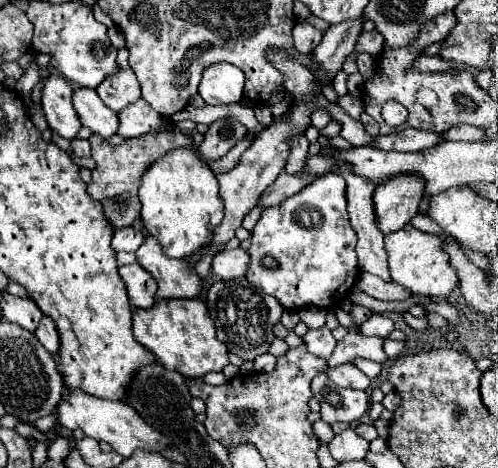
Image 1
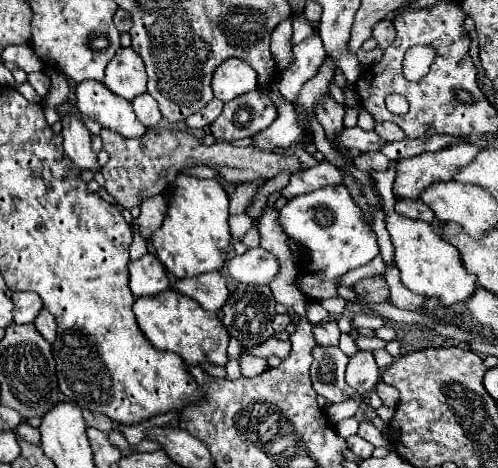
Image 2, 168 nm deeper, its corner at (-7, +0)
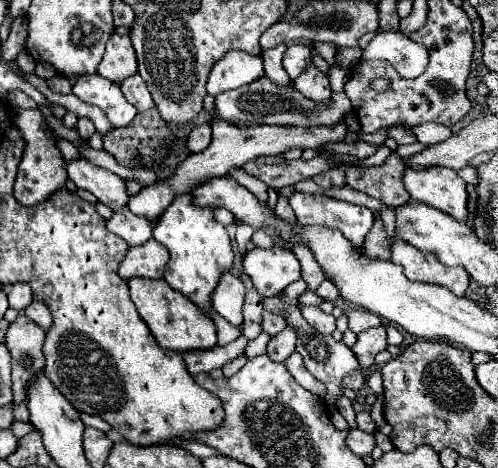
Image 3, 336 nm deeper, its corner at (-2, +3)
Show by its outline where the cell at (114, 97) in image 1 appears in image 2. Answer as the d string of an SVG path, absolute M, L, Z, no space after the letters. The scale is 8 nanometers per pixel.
M120 47L114 55L114 59L106 67L106 77L104 85L124 97L124 99L134 99L136 95L146 93L146 71L140 55L132 51L132 47Z

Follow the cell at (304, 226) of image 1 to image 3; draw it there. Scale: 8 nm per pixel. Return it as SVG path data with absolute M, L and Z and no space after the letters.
M295 192L289 198L289 206L293 208L297 222L301 226L325 226L325 228L335 228L341 230L343 236L347 236L347 240L353 244L355 250L363 248L365 236L367 232L371 232L373 228L373 212L365 206L357 206L357 204L349 204L345 200L337 200L337 198L329 198L323 194L307 194L307 192Z

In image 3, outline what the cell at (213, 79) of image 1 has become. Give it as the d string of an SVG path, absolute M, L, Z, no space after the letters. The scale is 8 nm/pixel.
M227 52L211 70L207 80L207 92L217 96L221 92L251 84L263 74L263 60L247 52Z

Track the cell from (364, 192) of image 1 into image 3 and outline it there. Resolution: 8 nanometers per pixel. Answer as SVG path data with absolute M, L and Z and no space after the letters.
M313 64L311 68L307 68L307 72L303 72L303 76L299 76L295 80L295 88L309 100L329 106L331 104L331 86L329 86L329 78L325 74L321 74Z

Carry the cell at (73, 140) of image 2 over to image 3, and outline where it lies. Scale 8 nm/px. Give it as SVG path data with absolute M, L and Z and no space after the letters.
M83 156L67 162L67 174L77 184L77 188L89 190L99 202L111 206L113 210L125 206L129 200L125 184L117 174L95 166Z

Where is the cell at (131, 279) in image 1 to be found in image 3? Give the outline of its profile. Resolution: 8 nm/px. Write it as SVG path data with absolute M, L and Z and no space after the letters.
M151 238L143 246L129 248L125 260L119 266L119 276L123 280L131 280L131 278L161 280L167 262L169 262L169 252Z

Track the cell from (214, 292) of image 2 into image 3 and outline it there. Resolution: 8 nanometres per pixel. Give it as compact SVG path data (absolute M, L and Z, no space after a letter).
M225 272L219 278L219 282L211 294L211 304L223 318L227 318L231 324L239 326L243 322L243 316L241 316L243 296L245 296L243 282L237 276L233 276L231 272Z

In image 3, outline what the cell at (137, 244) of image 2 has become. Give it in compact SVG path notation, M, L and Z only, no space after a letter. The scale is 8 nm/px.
M127 206L115 210L113 218L107 220L107 230L121 236L129 246L141 246L151 238L151 222L135 216Z

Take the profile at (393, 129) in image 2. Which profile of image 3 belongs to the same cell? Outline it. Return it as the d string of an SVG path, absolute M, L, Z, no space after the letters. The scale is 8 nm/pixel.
M393 126L393 128L389 128L389 130L387 130L387 136L393 138L397 144L413 144L413 142L417 140L415 134L413 134L411 130L403 128L403 126Z

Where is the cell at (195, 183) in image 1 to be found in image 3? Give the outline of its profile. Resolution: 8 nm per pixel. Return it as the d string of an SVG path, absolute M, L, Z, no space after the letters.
M181 194L173 200L173 204L163 212L163 216L157 220L155 228L153 228L153 238L163 244L167 250L169 250L169 264L167 264L167 270L165 270L165 280L169 286L173 286L175 290L179 290L183 296L187 296L189 300L193 300L199 310L207 312L211 310L211 298L209 294L213 292L219 276L227 270L231 270L233 266L233 250L231 250L231 240L229 240L229 234L225 230L223 224L219 224L215 220L215 214L213 214L213 208L211 206L197 206L193 202L193 196L191 194Z

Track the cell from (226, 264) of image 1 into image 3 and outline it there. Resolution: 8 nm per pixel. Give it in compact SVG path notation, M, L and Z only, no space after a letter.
M253 248L243 256L243 274L253 280L261 296L275 296L301 278L301 266L291 250Z

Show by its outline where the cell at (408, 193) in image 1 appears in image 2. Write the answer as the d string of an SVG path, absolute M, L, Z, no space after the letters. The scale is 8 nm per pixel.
M456 143L456 147L446 147L436 153L422 153L408 157L396 165L394 195L398 199L418 199L420 191L434 181L448 181L456 171L468 165L480 151L472 143Z

